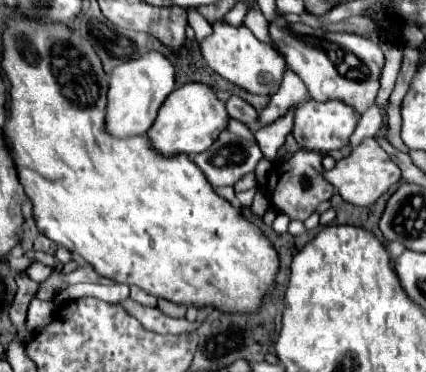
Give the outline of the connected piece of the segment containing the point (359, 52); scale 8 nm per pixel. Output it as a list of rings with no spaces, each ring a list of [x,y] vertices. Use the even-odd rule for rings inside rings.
[[[283,19],[271,23],[269,33],[285,55],[285,61],[289,61],[293,71],[305,81],[315,101],[337,99],[357,113],[365,113],[375,103],[385,57],[381,47],[371,39],[347,33],[323,33],[305,25],[291,25]]]

